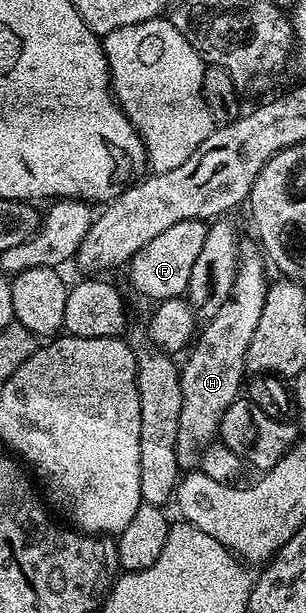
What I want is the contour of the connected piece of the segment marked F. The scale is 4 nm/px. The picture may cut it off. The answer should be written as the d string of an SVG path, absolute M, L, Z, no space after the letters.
M185 220L156 234L156 238L152 238L152 242L148 242L148 246L140 249L128 262L131 286L140 295L147 296L150 302L185 297L188 277L192 275L192 266L204 247L207 227L207 221L204 220Z

